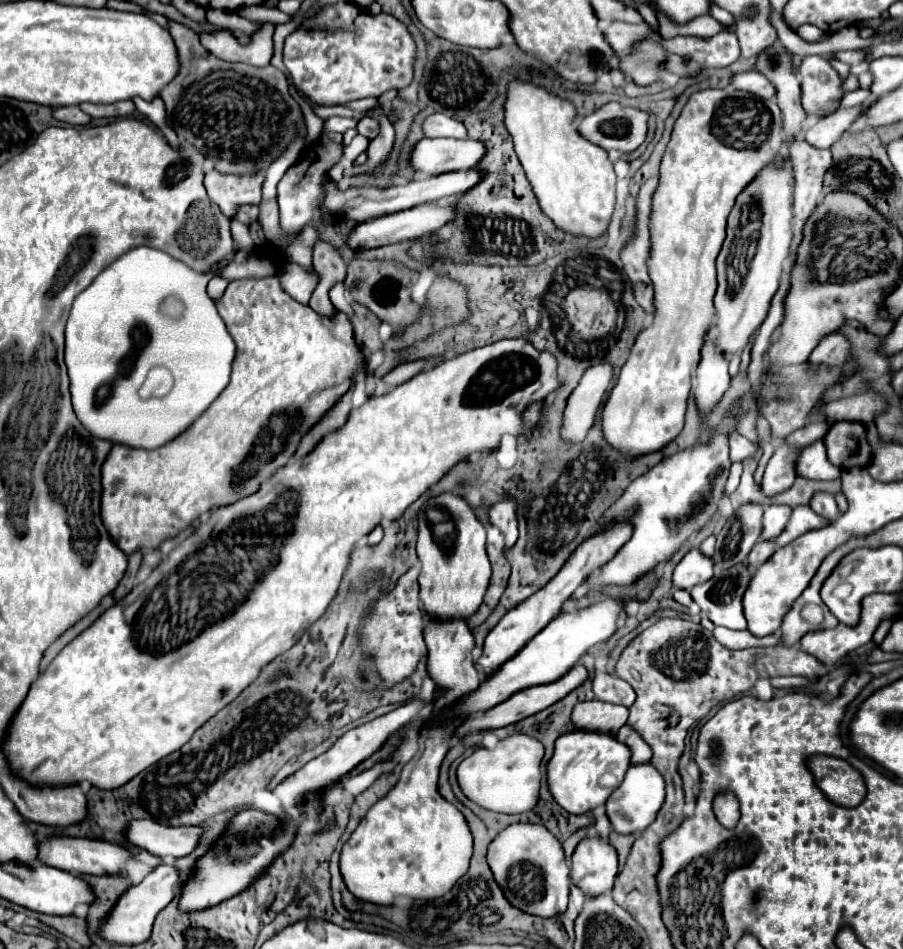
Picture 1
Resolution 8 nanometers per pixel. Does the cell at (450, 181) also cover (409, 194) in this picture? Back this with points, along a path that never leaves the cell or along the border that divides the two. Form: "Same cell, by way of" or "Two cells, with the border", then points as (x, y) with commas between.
Same cell, by way of (430, 192)

